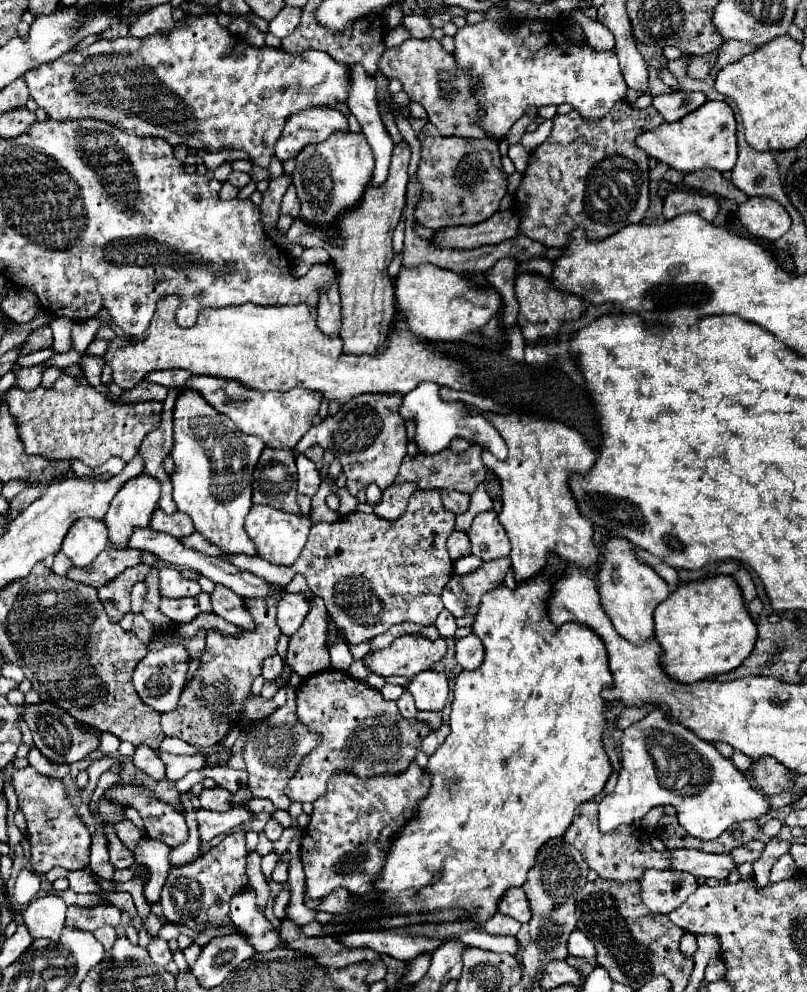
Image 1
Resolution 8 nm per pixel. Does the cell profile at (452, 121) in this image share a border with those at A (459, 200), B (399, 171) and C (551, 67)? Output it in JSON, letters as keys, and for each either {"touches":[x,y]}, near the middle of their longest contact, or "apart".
{"A":{"touches":[454,136]},"B":"apart","C":{"touches":[473,95]}}

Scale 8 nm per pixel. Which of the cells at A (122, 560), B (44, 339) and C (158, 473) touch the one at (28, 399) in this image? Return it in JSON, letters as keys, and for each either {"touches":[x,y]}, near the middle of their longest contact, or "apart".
{"A":"apart","B":"apart","C":{"touches":[152,430]}}

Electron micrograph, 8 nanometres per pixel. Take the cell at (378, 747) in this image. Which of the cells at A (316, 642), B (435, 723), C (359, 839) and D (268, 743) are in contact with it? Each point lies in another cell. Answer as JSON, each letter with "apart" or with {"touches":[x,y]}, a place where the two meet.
{"A":{"touches":[315,674]},"B":{"touches":[424,722]},"C":{"touches":[360,778]},"D":{"touches":[302,755]}}

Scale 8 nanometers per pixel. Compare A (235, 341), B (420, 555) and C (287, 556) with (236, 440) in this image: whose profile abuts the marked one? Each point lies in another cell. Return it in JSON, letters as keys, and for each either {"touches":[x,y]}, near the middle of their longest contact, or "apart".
{"A":"apart","B":{"touches":[243,554]},"C":{"touches":[248,534]}}

